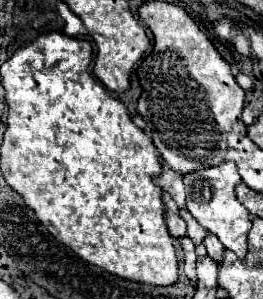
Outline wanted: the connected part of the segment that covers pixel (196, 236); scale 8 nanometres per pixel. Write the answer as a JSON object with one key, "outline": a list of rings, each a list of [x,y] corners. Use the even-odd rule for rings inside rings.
{"outline":[[[184,210],[182,212],[182,218],[184,218],[184,222],[186,222],[186,226],[188,226],[188,238],[194,242],[194,244],[202,244],[202,240],[208,236],[208,232],[204,230],[204,228],[200,228],[198,226],[198,222],[194,220],[194,216],[190,216],[190,212],[188,210]]]}

